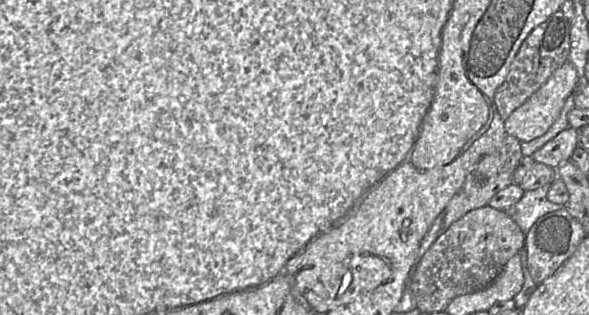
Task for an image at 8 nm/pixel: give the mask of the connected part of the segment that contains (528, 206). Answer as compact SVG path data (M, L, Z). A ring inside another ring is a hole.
M546 184L536 190L524 191L521 199L507 211L521 231L526 234L533 224L542 216L567 205L555 204L547 199L551 184Z

